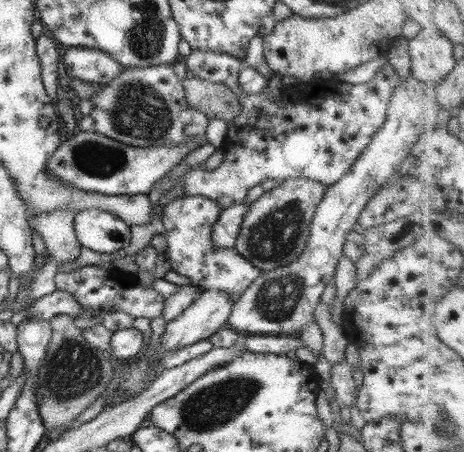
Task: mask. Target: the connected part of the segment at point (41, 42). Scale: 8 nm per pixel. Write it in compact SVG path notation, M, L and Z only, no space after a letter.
M40 34L35 39L36 57L40 62L41 82L45 89L46 95L50 100L55 101L57 89L58 71L58 49L59 46L52 40Z

